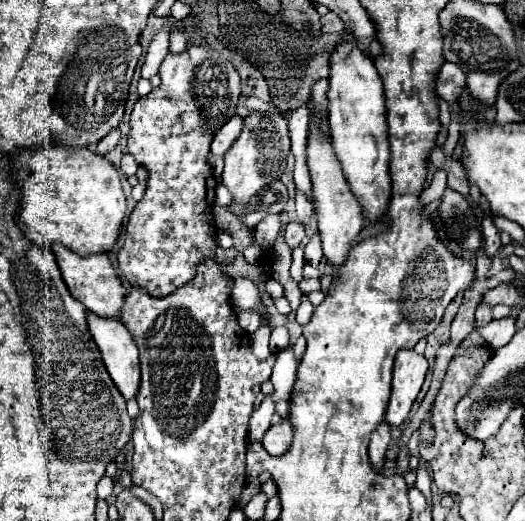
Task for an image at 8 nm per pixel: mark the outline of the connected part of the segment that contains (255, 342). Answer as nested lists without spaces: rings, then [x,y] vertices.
[[[260,326],[256,332],[252,332],[250,346],[252,346],[252,352],[258,360],[266,360],[272,356],[272,352],[268,348],[268,340],[270,340],[270,328],[268,326]]]

